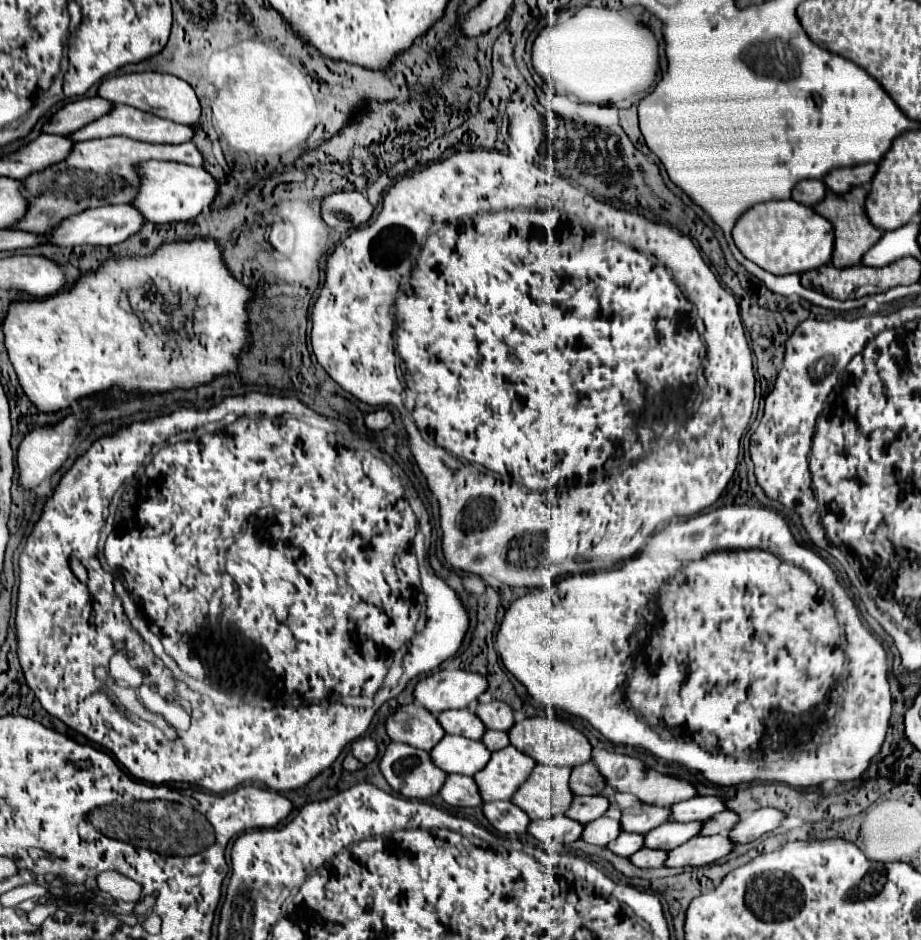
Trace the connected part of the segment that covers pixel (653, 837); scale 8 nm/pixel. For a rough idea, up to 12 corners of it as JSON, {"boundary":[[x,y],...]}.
{"boundary":[[666,821],[644,835],[650,849],[670,851],[694,837],[702,823]]}

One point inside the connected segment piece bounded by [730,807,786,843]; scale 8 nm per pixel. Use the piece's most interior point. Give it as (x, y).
(764, 820)

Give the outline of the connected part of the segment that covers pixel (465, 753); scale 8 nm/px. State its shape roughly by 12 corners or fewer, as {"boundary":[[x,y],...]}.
{"boundary":[[444,735],[430,751],[446,773],[476,775],[490,761],[482,741]]}

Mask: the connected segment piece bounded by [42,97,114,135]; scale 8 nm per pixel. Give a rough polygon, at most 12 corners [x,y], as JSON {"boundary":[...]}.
{"boundary":[[102,97],[64,105],[44,133],[70,135],[114,105]]}

